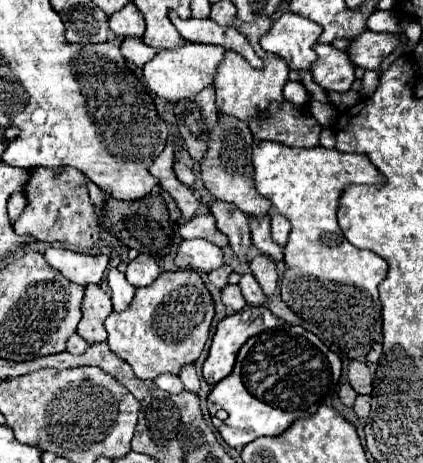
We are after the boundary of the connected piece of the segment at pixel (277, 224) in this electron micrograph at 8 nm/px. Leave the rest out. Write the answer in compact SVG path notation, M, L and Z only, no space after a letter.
M273 214L271 216L271 236L277 244L285 246L287 238L289 238L289 232L291 232L291 222L285 218L285 216L279 216L279 214Z

